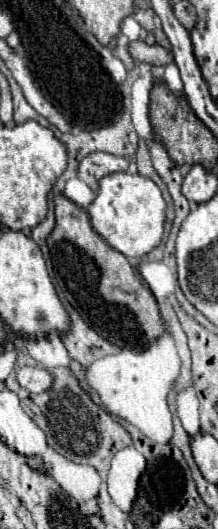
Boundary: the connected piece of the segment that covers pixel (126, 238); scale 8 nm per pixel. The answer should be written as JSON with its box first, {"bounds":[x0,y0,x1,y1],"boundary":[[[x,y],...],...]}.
{"bounds":[87,172,165,258],"boundary":[[[115,172],[99,180],[95,200],[89,204],[87,214],[91,218],[93,230],[111,248],[119,250],[127,258],[141,258],[161,242],[165,224],[165,200],[153,180],[141,174]]]}

